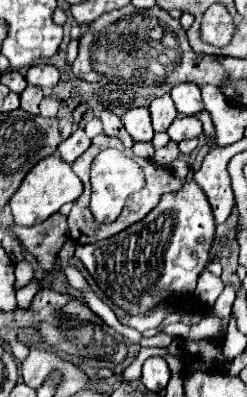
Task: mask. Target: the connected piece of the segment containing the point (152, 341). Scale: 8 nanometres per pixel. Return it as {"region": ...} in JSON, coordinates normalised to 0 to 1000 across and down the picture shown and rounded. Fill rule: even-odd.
{"region":[[[640,839],[623,849],[599,849],[599,854],[567,859],[575,874],[680,874],[688,864],[696,864],[696,849],[672,844],[672,839]]]}

